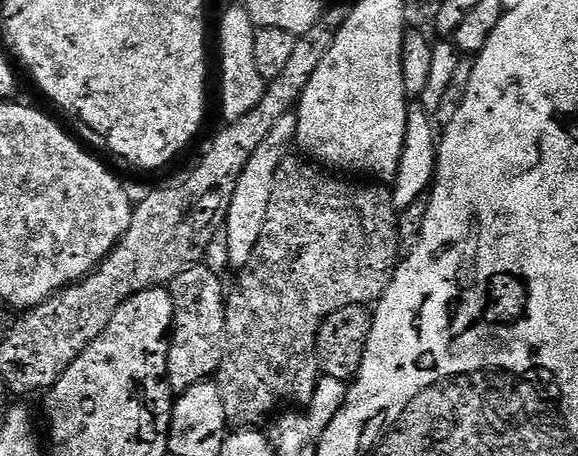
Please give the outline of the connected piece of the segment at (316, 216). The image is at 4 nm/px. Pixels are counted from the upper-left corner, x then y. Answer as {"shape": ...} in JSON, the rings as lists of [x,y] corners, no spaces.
{"shape":[[[289,158],[282,162],[282,166],[278,166],[278,174],[274,174],[274,194],[270,194],[270,210],[266,210],[266,226],[262,226],[262,238],[258,238],[258,246],[254,246],[254,254],[250,254],[250,262],[246,262],[246,266],[239,269],[237,276],[240,277],[237,278],[236,285],[233,288],[231,285],[226,296],[224,306],[226,310],[224,349],[222,350],[222,362],[214,379],[218,386],[218,394],[222,394],[222,406],[226,406],[226,418],[229,425],[232,426],[260,426],[264,419],[267,421],[277,409],[284,406],[279,406],[279,404],[284,404],[287,400],[293,400],[296,403],[293,405],[296,406],[307,406],[314,396],[315,387],[318,386],[322,375],[318,354],[316,353],[316,339],[322,322],[334,310],[340,310],[342,306],[375,305],[390,286],[390,282],[396,273],[396,266],[402,259],[400,218],[392,197],[391,187],[384,182],[351,184],[348,180],[339,180],[336,177],[339,175],[329,174],[317,167],[315,163],[309,162],[307,159],[304,160]]]}

